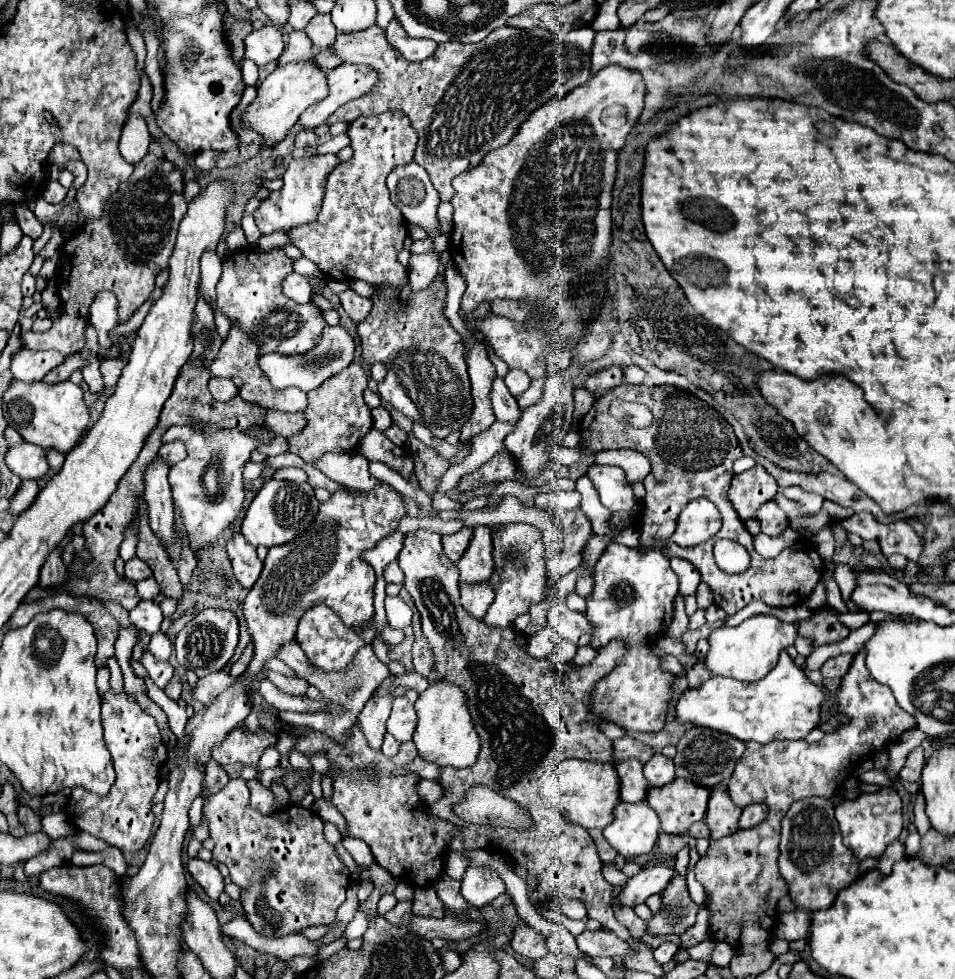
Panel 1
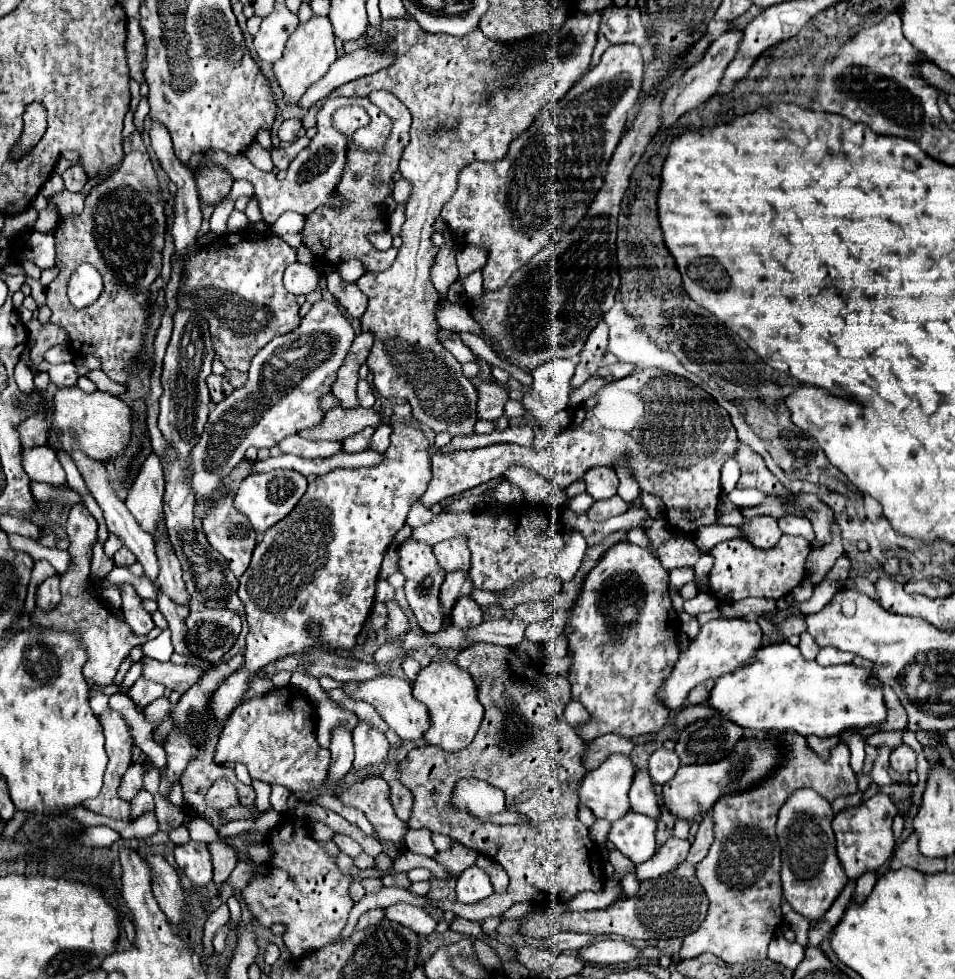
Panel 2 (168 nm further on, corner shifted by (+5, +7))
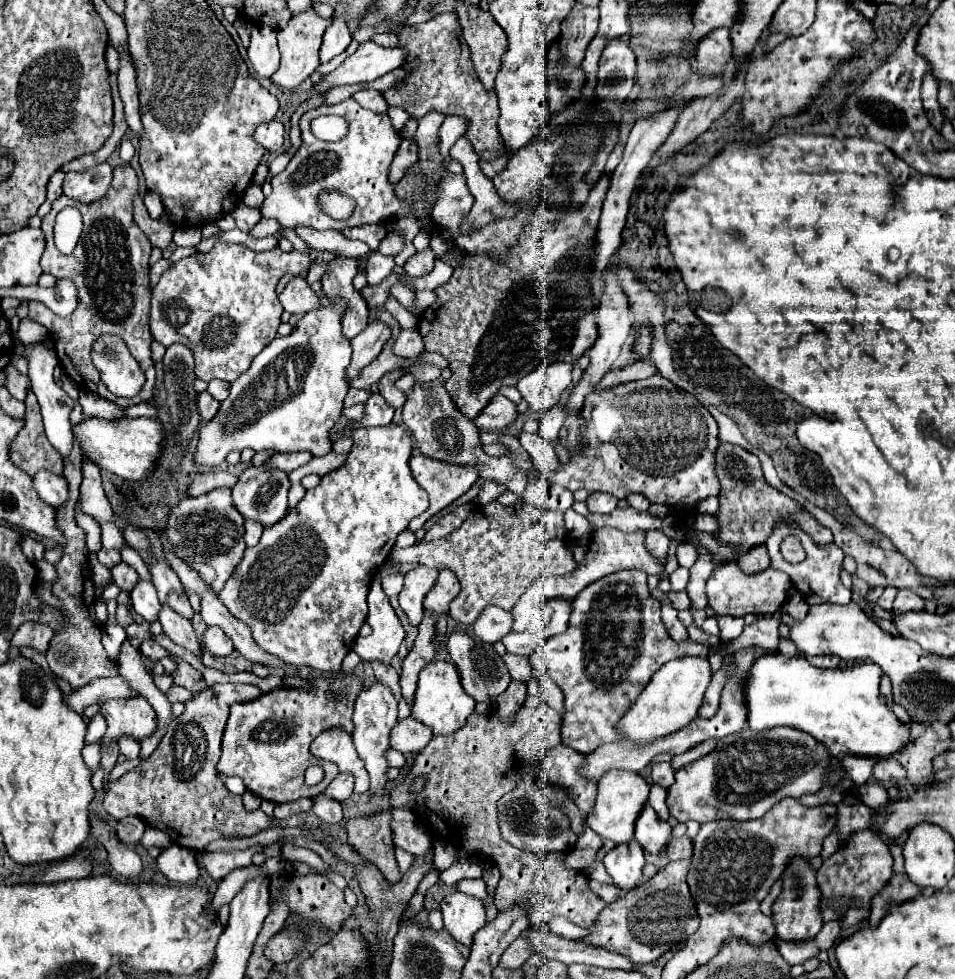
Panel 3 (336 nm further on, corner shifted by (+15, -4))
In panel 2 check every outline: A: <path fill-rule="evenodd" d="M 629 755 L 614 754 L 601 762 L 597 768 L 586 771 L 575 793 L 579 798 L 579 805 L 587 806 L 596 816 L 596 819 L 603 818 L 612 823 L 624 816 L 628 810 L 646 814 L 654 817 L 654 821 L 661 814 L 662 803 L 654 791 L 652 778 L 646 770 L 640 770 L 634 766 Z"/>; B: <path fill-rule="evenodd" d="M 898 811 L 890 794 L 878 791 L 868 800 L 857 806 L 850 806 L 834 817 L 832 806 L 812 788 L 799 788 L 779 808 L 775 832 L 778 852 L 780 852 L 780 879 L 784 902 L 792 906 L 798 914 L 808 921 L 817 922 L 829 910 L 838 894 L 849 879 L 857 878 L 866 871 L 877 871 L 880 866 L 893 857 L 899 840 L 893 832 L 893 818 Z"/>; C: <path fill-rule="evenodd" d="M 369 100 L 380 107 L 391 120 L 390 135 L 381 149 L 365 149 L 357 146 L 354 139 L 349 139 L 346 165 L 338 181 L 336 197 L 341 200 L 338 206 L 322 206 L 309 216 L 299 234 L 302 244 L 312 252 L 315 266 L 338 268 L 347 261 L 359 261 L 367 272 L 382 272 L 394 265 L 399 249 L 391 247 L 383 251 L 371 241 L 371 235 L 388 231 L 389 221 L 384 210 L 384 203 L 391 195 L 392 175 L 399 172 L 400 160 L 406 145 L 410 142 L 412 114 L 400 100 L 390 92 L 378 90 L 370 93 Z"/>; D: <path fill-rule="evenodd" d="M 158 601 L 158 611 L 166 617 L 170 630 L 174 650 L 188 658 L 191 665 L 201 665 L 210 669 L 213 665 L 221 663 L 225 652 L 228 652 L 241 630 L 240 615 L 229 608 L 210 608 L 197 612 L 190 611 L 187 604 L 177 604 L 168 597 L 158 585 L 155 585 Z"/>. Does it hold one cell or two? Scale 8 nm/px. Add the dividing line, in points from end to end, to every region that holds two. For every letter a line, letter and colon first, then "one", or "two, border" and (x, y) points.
A: two, border (635, 767), (627, 794), (631, 808)
B: two, border (835, 817), (831, 822), (835, 850), (843, 872), (848, 879)
C: one
D: two, border (191, 611), (184, 620), (186, 649), (195, 658), (212, 665)

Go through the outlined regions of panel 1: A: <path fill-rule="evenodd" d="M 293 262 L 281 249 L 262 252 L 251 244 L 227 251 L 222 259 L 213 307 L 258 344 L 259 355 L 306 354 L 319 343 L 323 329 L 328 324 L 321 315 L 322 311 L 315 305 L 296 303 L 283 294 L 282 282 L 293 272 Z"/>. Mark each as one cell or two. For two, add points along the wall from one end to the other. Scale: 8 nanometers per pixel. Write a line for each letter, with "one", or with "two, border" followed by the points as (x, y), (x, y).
A: one

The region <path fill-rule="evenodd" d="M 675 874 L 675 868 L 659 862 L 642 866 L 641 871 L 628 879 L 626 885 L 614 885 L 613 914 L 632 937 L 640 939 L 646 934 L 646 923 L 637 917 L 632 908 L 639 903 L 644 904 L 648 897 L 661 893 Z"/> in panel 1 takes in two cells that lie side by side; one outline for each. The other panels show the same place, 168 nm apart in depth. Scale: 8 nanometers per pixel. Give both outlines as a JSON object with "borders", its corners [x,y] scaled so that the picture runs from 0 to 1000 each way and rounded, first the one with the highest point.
{"borders":[[[[692,880],[672,885],[671,890],[658,898],[655,906],[649,911],[649,925],[663,927],[669,922],[674,923],[679,916],[692,912],[707,893],[707,887]]],[[[643,904],[642,910],[643,915],[641,915],[641,927],[642,934],[644,934],[644,938],[646,941],[649,941],[654,948],[657,948],[658,952],[662,957],[670,959],[673,957],[673,954],[676,954],[676,943],[673,942],[672,939],[667,937],[667,935],[663,932],[662,926],[649,925],[648,914],[649,911],[653,909],[655,904]]]]}

